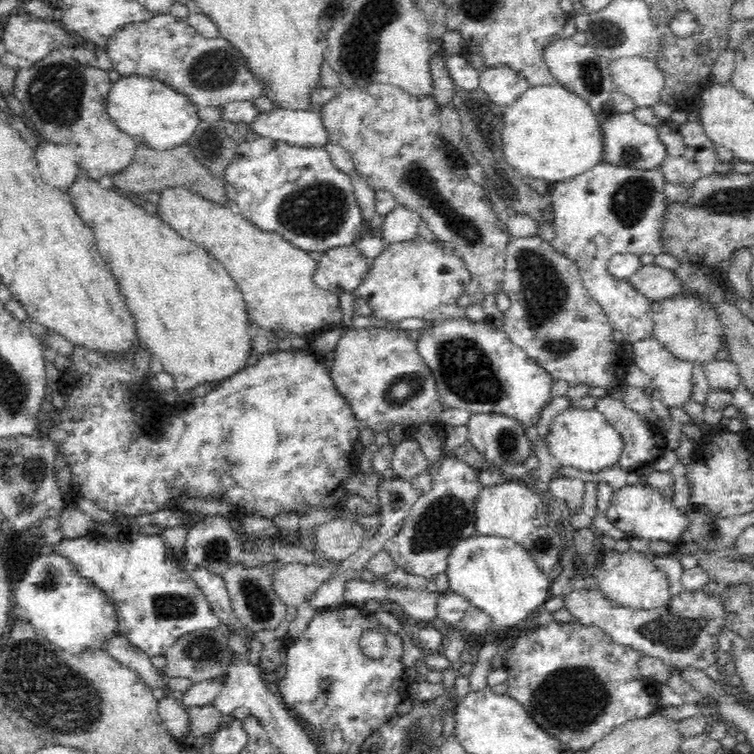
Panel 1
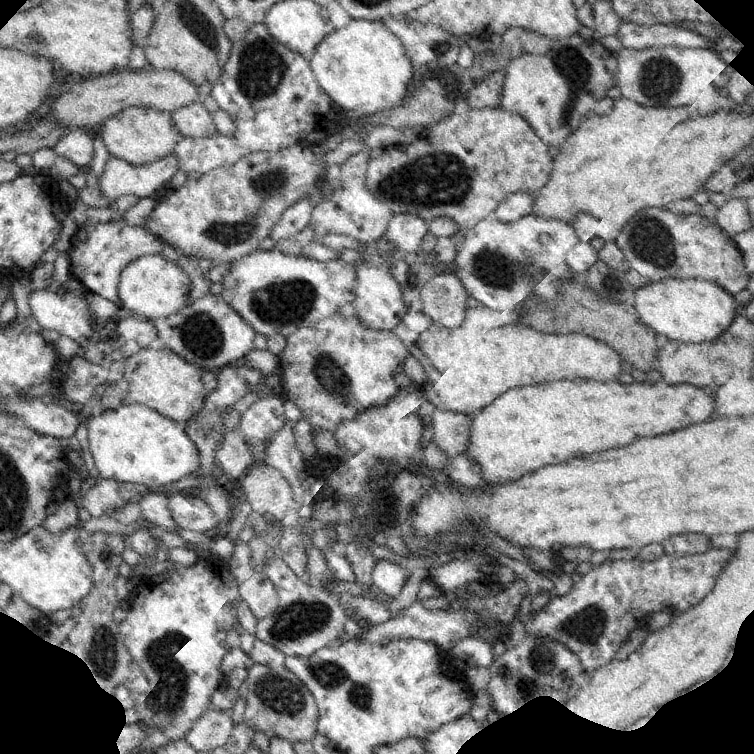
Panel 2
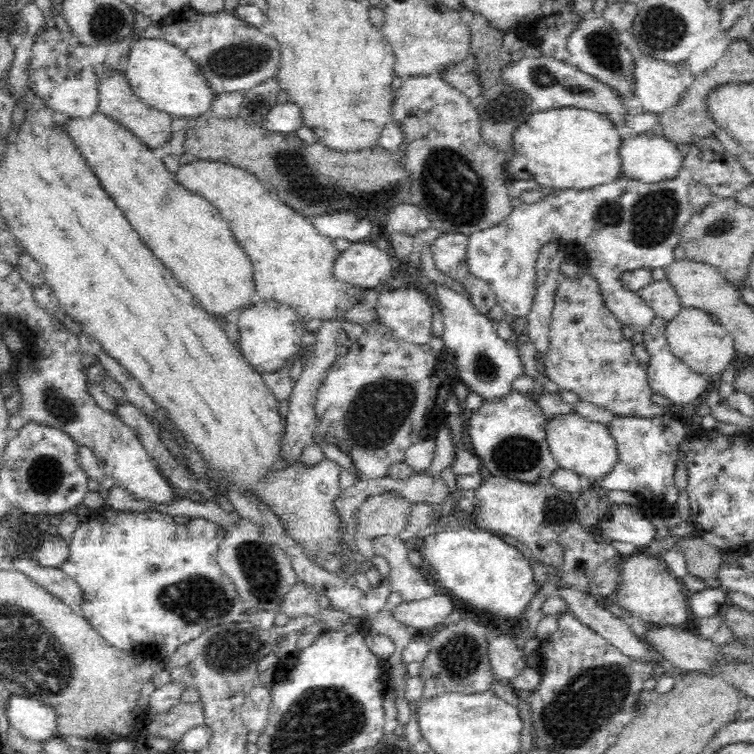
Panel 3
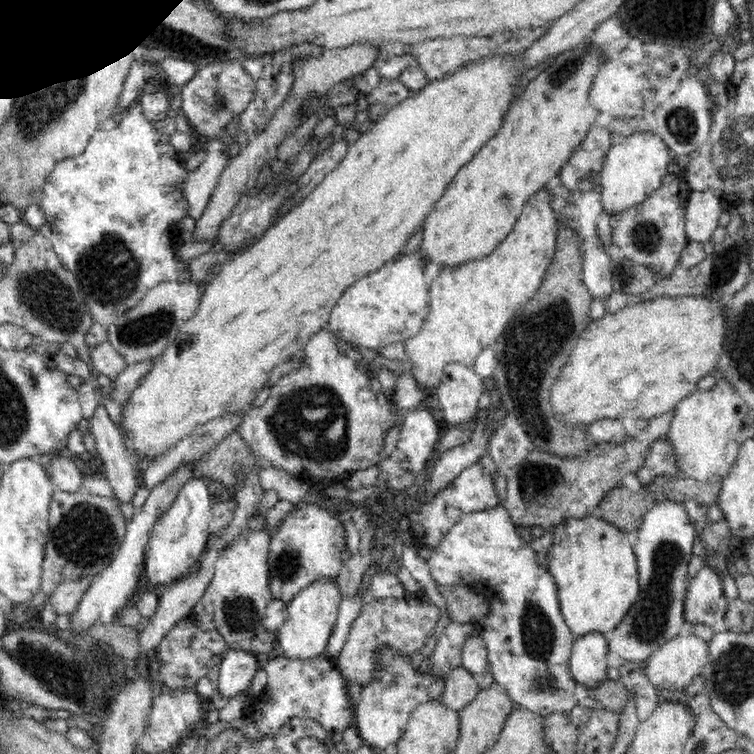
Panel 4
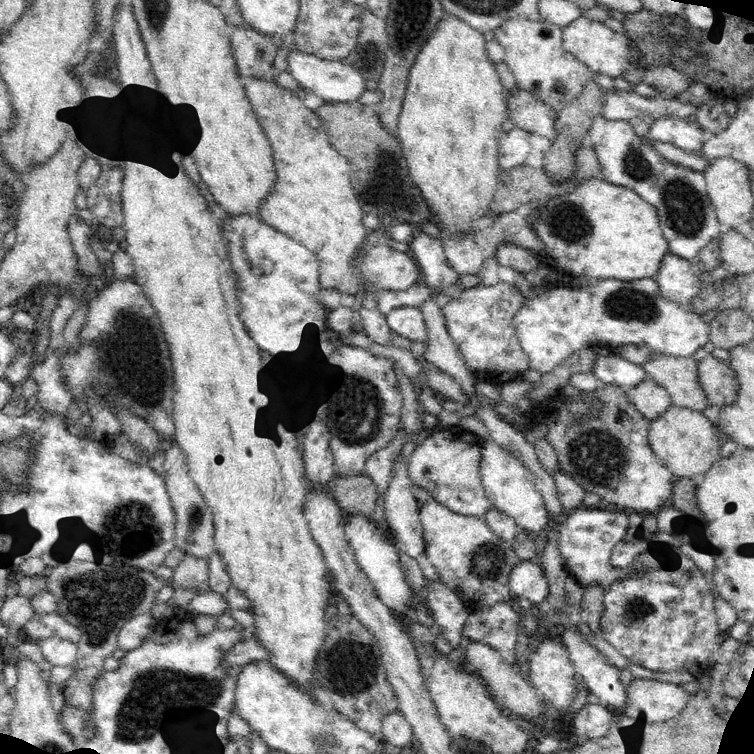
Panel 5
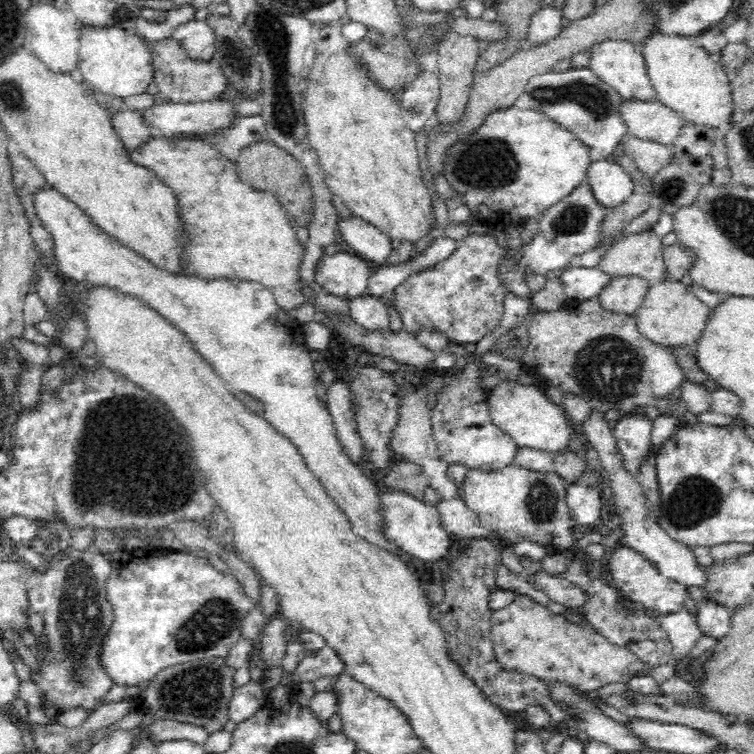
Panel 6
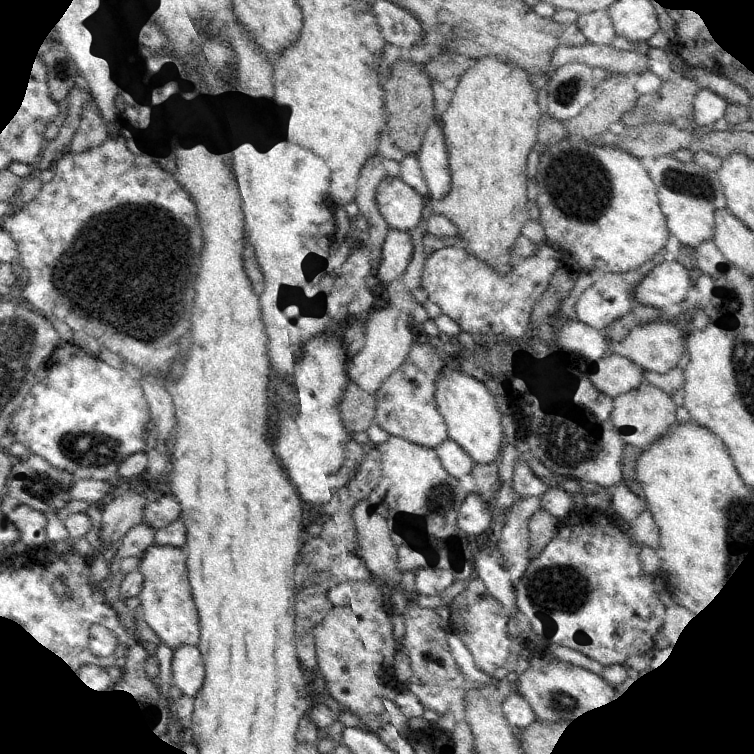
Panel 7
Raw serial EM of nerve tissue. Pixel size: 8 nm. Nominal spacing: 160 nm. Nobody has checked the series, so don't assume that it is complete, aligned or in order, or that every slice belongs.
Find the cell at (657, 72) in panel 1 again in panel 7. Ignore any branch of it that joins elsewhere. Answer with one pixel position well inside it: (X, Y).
(746, 185)

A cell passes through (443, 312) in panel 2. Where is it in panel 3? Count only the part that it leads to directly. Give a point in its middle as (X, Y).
(363, 266)

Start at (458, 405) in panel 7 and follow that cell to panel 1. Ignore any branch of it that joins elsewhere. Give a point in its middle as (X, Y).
(585, 440)

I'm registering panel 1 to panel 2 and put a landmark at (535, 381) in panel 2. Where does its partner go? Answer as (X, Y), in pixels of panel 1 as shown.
(210, 255)

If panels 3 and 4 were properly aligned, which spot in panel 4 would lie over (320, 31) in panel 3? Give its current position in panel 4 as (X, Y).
(692, 334)

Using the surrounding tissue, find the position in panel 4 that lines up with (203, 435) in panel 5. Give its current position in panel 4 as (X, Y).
(221, 300)

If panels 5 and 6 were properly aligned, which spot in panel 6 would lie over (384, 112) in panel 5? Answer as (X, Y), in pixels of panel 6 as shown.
(284, 129)

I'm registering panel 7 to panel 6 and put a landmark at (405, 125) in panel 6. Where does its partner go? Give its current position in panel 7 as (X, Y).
(543, 119)

